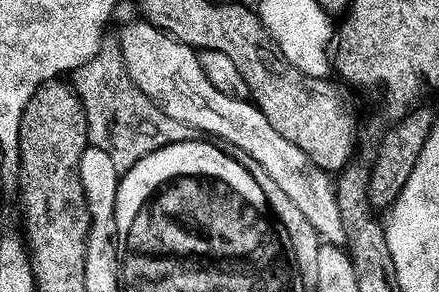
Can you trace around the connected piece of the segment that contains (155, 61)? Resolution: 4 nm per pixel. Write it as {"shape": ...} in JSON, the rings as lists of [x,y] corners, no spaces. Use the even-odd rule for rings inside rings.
{"shape":[[[140,22],[127,24],[119,34],[123,61],[131,81],[135,81],[135,85],[143,89],[145,96],[161,107],[167,117],[183,121],[183,125],[193,128],[194,132],[206,131],[209,134],[206,136],[214,140],[226,139],[230,148],[238,147],[242,151],[242,156],[250,155],[261,166],[260,174],[265,174],[289,198],[290,205],[322,235],[320,238],[324,242],[344,244],[343,217],[339,217],[337,192],[330,172],[315,165],[299,145],[291,145],[287,137],[275,133],[271,121],[267,121],[249,99],[219,93],[219,89],[207,81],[207,73],[203,73],[194,48],[159,30],[153,23]]]}

